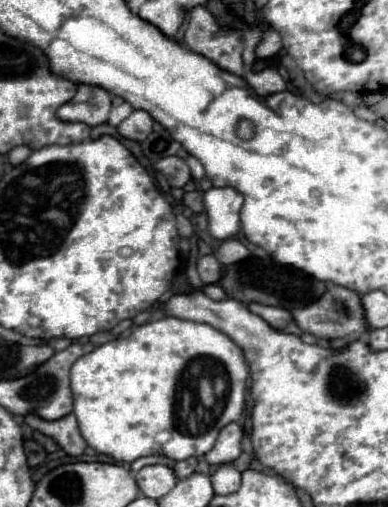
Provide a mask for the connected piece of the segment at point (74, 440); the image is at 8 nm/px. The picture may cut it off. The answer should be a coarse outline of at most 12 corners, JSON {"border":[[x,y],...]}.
{"border":[[27,414],[25,422],[51,436],[69,456],[81,456],[85,440],[75,414],[43,420]]}

